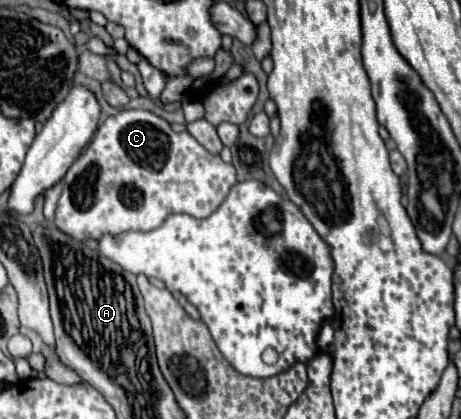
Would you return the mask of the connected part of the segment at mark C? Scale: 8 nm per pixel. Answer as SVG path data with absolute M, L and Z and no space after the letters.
M122 110L122 112L118 112L116 116L108 116L108 118L106 118L106 122L96 130L92 142L82 150L82 154L78 156L78 160L74 160L74 164L68 168L66 176L52 188L52 190L60 190L60 196L58 196L58 200L56 200L56 208L54 208L54 218L52 218L52 222L54 222L64 234L68 234L68 236L72 236L72 238L76 238L76 240L80 240L80 242L84 242L84 240L100 240L100 238L106 236L106 234L116 236L116 234L128 232L128 230L154 230L154 228L158 228L170 214L180 214L180 212L184 212L184 214L190 214L190 216L194 216L194 218L206 218L206 216L210 216L210 214L222 204L222 200L228 196L228 192L230 192L230 188L232 188L234 184L236 184L236 170L234 170L234 166L228 164L228 162L224 162L218 154L210 154L210 152L208 152L204 146L200 146L188 132L180 132L180 134L174 132L174 130L170 128L170 124L168 124L164 118L156 116L154 112L146 112L146 110Z

